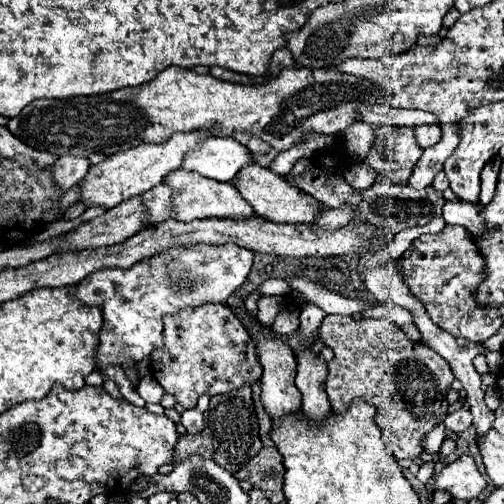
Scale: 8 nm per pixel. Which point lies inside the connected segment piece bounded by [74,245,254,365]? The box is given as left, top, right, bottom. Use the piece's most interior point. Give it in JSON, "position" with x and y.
{"position":[134,301]}

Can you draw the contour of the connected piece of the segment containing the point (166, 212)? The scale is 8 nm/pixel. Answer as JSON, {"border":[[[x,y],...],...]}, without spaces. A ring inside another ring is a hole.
{"border":[[[160,183],[158,187],[142,193],[142,201],[146,205],[146,211],[150,213],[148,225],[158,225],[158,223],[174,217],[172,191],[170,191],[170,187],[166,183]]]}

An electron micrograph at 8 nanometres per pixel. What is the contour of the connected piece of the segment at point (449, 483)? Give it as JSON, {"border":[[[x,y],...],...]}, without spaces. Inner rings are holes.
{"border":[[[468,455],[458,457],[446,469],[442,469],[442,473],[438,473],[434,481],[436,489],[444,489],[454,499],[464,499],[464,501],[478,497],[488,487],[488,481],[480,475],[474,459]]]}

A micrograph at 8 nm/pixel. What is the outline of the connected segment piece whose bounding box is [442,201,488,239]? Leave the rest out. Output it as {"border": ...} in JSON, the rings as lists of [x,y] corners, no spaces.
{"border":[[[448,201],[444,205],[442,217],[450,225],[464,225],[476,239],[484,237],[488,233],[486,221],[480,217],[478,205],[470,205],[470,203],[464,203],[464,201]]]}

